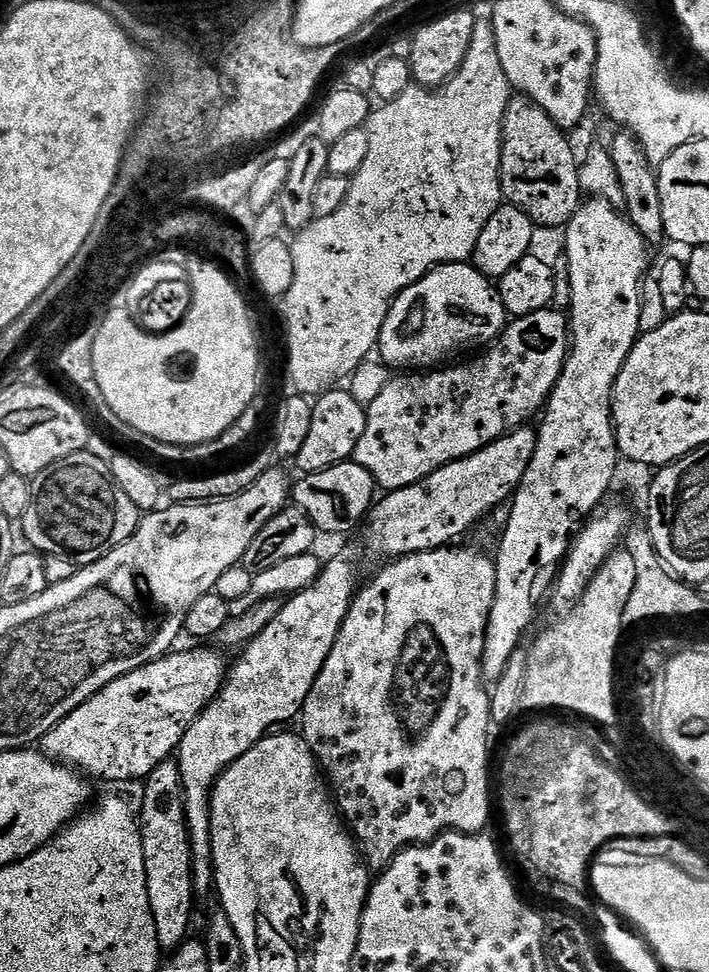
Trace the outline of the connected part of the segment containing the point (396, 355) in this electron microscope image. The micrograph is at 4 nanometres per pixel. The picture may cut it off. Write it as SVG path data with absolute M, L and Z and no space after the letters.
M468 262L439 264L421 280L414 282L414 286L410 286L401 296L396 297L390 306L386 322L380 331L378 356L392 370L432 370L443 365L447 361L444 359L454 355L459 348L472 348L475 344L487 346L499 340L500 333L509 320L499 287L489 277L483 276Z

